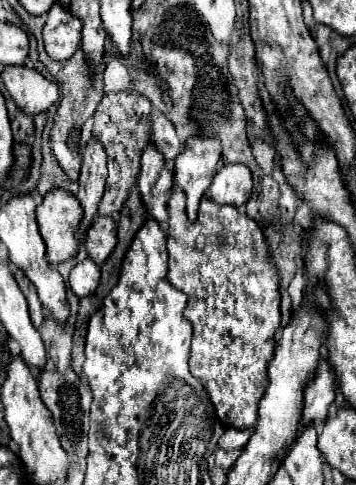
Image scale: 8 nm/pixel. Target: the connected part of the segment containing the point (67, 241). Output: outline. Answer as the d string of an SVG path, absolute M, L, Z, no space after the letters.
M51 190L35 210L41 238L47 246L47 262L59 264L77 254L79 244L73 232L79 226L83 208L79 200L67 190Z

